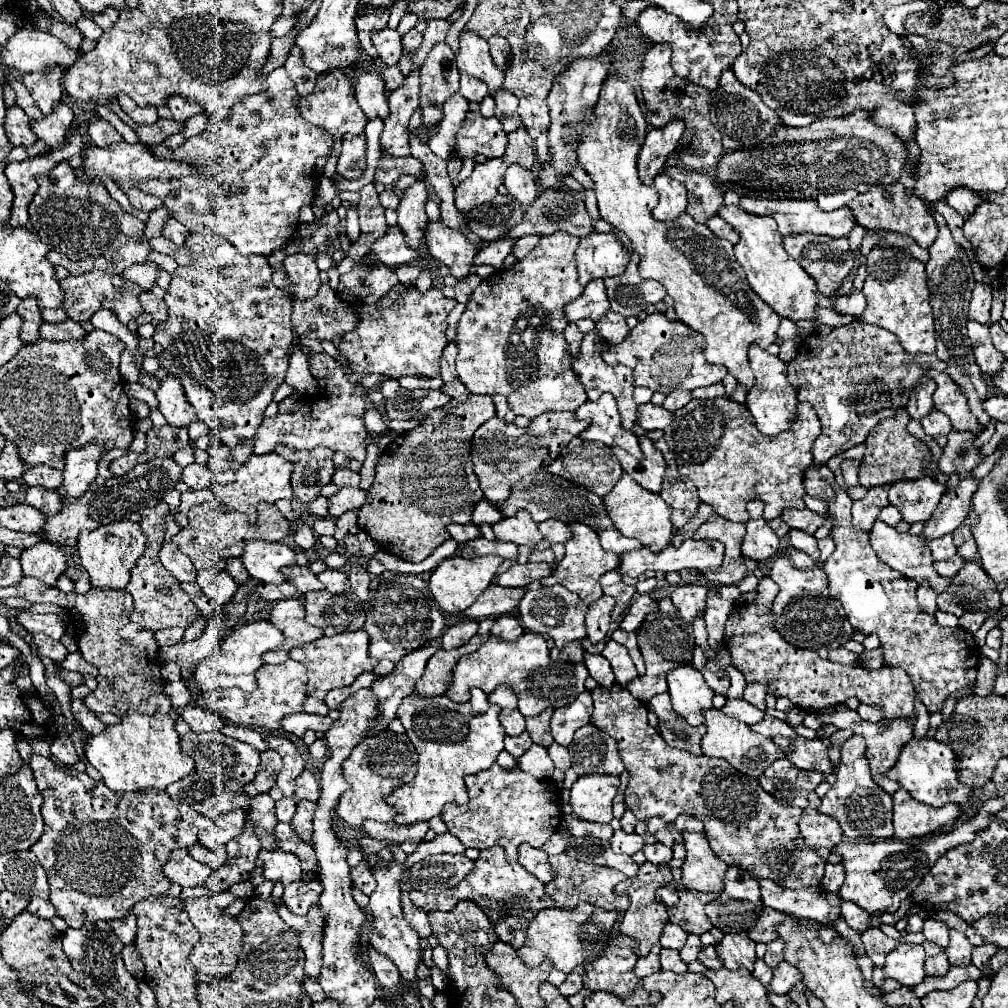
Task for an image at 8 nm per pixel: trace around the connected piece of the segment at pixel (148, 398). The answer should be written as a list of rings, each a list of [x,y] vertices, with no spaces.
[[[138,383],[129,384],[126,394],[130,399],[134,397],[137,400],[146,402],[146,404],[149,405],[150,410],[158,407],[158,400],[155,393]]]

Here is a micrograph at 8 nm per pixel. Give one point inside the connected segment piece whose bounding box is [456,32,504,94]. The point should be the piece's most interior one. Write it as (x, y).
(473, 59)

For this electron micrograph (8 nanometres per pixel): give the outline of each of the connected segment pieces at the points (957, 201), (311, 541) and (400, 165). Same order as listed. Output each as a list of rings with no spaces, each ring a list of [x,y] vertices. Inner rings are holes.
[[[954,188],[954,190],[948,192],[946,202],[948,202],[958,214],[962,214],[964,220],[968,220],[968,218],[972,216],[972,212],[976,210],[976,206],[978,206],[982,200],[980,200],[978,194],[968,192],[966,188]]]
[[[302,524],[302,526],[298,526],[298,530],[294,534],[294,542],[298,544],[298,548],[302,548],[306,552],[306,550],[314,548],[316,536],[314,536],[314,532],[312,532],[312,528],[308,524]]]
[[[384,154],[380,158],[380,164],[374,174],[374,182],[382,182],[384,186],[392,186],[402,174],[414,174],[418,176],[422,172],[422,164],[414,156],[406,158],[392,158]]]

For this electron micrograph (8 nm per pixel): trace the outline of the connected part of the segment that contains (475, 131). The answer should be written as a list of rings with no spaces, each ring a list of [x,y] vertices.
[[[468,112],[466,120],[462,122],[454,154],[458,158],[474,158],[476,154],[484,154],[486,158],[500,158],[506,150],[506,132],[500,128],[500,120],[484,118],[482,114]]]

